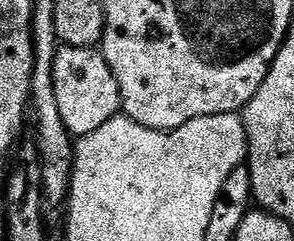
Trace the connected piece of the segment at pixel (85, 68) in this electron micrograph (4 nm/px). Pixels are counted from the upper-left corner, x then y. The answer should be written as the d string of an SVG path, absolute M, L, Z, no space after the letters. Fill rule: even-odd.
M60 46L53 65L53 88L61 119L72 137L93 133L101 129L105 121L120 114L117 77L113 77L113 69L109 69L102 50L94 47Z

